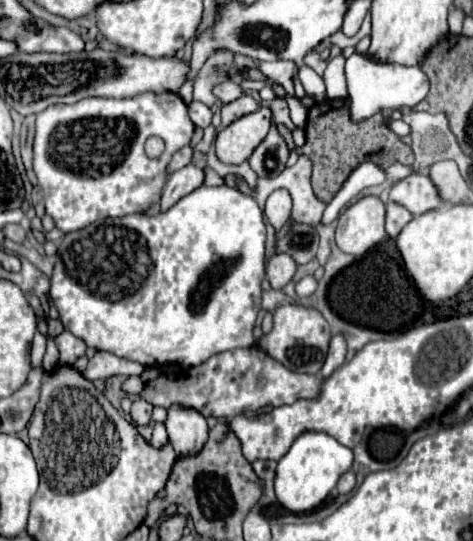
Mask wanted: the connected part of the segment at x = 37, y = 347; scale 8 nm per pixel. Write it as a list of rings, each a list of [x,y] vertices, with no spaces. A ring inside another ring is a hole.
[[[38,332],[38,334],[34,336],[34,342],[32,342],[32,368],[38,368],[38,366],[42,364],[44,352],[46,352],[46,340],[44,340],[44,336]]]

